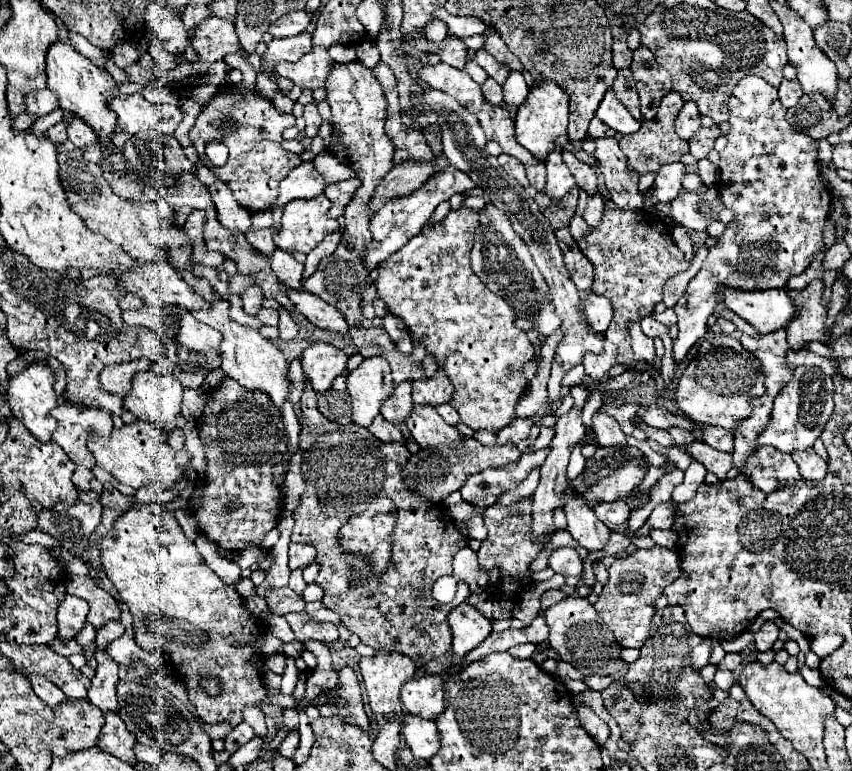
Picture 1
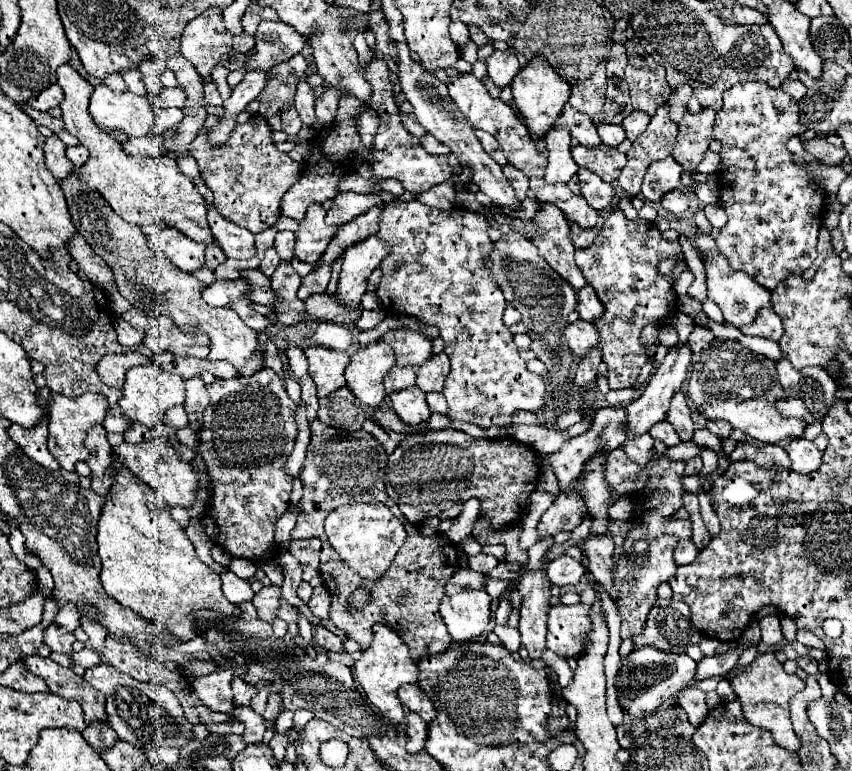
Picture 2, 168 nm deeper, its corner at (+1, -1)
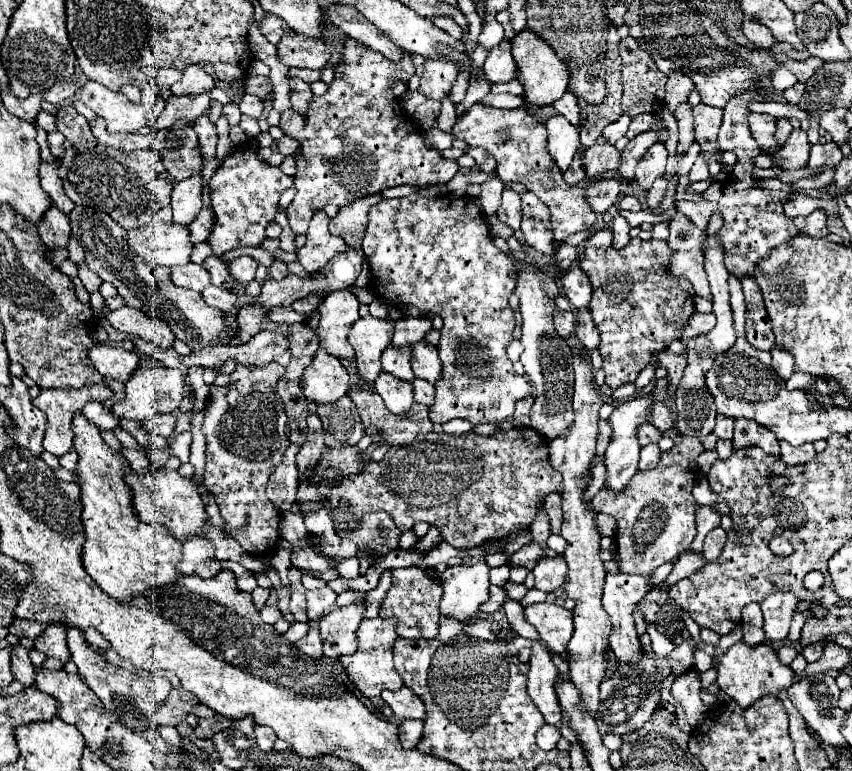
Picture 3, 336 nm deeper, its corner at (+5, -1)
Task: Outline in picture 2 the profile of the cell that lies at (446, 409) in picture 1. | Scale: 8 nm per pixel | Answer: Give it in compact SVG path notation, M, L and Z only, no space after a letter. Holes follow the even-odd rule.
M429 392L427 394L427 404L429 404L431 412L447 414L447 402L445 402L445 396L441 392Z

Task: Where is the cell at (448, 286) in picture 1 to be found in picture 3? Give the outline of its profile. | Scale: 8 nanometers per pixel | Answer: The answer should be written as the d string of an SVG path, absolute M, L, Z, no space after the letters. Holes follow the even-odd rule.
M411 194L407 198L393 198L393 200L381 200L379 204L375 204L371 210L369 210L369 224L367 224L367 232L365 232L365 238L363 238L363 252L365 252L365 258L369 260L369 266L371 266L371 278L373 278L373 288L377 292L377 296L393 306L393 308L401 308L401 306L417 306L419 310L425 310L425 312L433 312L433 314L439 314L443 318L443 330L441 330L441 342L437 346L439 350L439 358L443 362L443 374L441 374L441 380L437 380L435 384L435 402L433 406L429 408L429 418L431 422L449 422L453 418L463 418L471 424L499 424L499 422L505 422L513 416L515 412L515 402L521 400L523 396L531 396L531 384L519 376L515 370L513 370L513 364L511 360L507 358L507 344L513 340L511 338L511 332L515 328L515 320L513 320L513 312L509 310L509 296L513 294L515 290L515 280L511 276L511 262L505 258L505 254L493 244L493 238L489 236L489 228L487 228L487 222L483 218L483 212L473 204L473 200L469 198L453 198L453 196L443 196L443 198L423 198L419 194Z

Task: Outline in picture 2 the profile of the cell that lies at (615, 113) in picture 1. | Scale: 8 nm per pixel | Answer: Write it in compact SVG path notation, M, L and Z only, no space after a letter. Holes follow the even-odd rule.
M639 110L631 112L631 114L623 120L623 128L625 128L625 132L627 132L627 138L629 138L631 142L635 142L637 136L647 128L649 120L651 120L651 118L649 118L645 112L639 112Z

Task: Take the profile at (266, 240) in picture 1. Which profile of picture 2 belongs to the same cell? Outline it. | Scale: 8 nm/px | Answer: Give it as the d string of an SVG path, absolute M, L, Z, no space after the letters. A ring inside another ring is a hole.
M271 248L271 250L267 250L267 252L265 252L265 258L263 258L263 262L261 262L259 270L261 270L267 278L271 278L271 274L273 274L273 272L275 272L275 268L277 268L277 264L279 264L279 256L277 256L275 248Z

